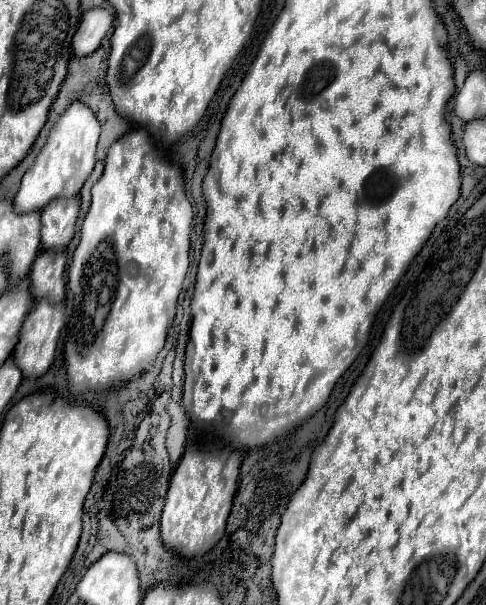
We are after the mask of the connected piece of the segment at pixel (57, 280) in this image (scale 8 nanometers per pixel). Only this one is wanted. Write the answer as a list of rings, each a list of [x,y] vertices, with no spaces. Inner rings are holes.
[[[64,250],[40,252],[30,270],[32,296],[36,300],[38,298],[48,298],[52,302],[64,300],[64,290],[66,290],[64,274],[66,274],[66,252]]]

